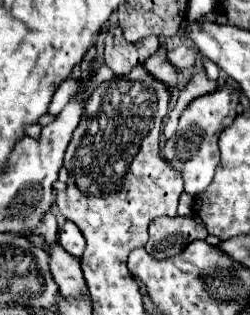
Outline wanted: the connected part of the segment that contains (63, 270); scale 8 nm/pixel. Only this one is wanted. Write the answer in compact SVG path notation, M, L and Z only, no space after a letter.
M59 244L49 246L45 252L49 256L51 276L57 282L61 296L71 296L71 298L79 298L79 294L87 296L87 288L85 288L87 284L83 282L79 260L67 254Z

